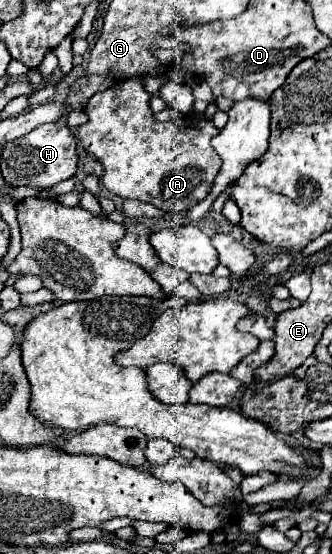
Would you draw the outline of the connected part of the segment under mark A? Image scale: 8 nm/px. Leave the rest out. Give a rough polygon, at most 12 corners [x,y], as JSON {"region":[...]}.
{"region":[[142,78],[96,92],[76,138],[120,198],[204,200],[212,120],[158,122]]}

